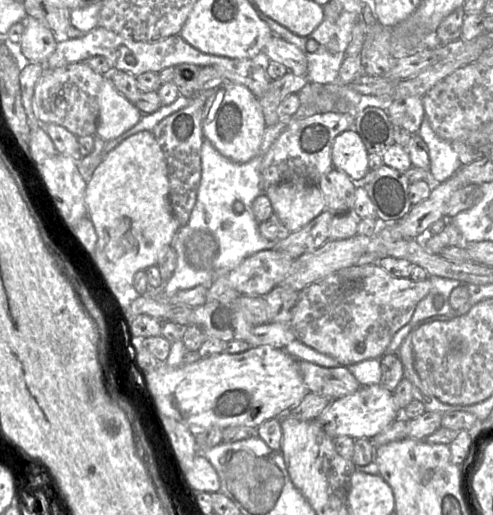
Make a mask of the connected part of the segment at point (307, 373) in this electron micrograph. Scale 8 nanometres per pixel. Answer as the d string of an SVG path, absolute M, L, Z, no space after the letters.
M306 361L297 362L303 381L311 393L336 399L354 393L361 387L347 366L326 368Z

